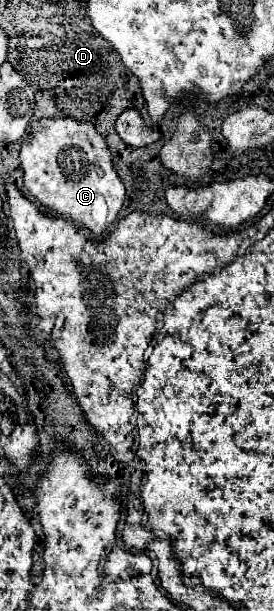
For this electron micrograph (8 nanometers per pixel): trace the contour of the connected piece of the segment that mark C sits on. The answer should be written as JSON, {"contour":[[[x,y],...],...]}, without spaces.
{"contour":[[[71,118],[35,120],[21,146],[21,168],[25,190],[45,208],[65,220],[89,226],[95,236],[109,232],[125,202],[125,186],[119,180],[105,140],[91,122],[73,122]]]}

